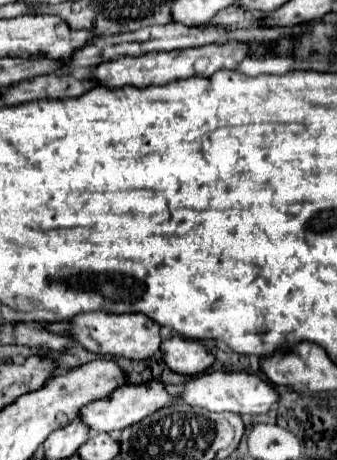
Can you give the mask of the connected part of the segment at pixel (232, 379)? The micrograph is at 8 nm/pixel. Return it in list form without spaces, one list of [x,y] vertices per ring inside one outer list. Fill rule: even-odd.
[[[208,372],[198,376],[196,380],[188,382],[184,386],[184,392],[180,394],[180,400],[184,400],[190,406],[200,406],[210,412],[236,412],[236,414],[266,414],[276,402],[278,392],[258,374],[248,372]]]

